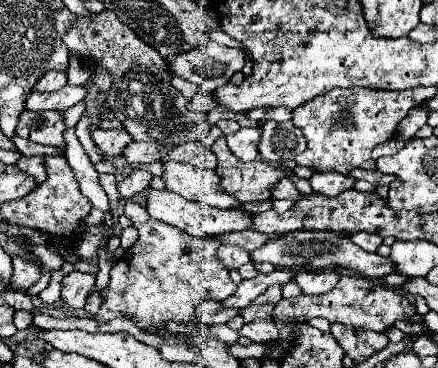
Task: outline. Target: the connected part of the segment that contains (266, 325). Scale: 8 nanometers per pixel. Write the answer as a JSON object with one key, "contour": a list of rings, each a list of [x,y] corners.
{"contour":[[[257,320],[257,322],[243,324],[243,328],[239,330],[239,336],[249,338],[251,342],[263,344],[269,340],[279,340],[279,330],[273,320]]]}

